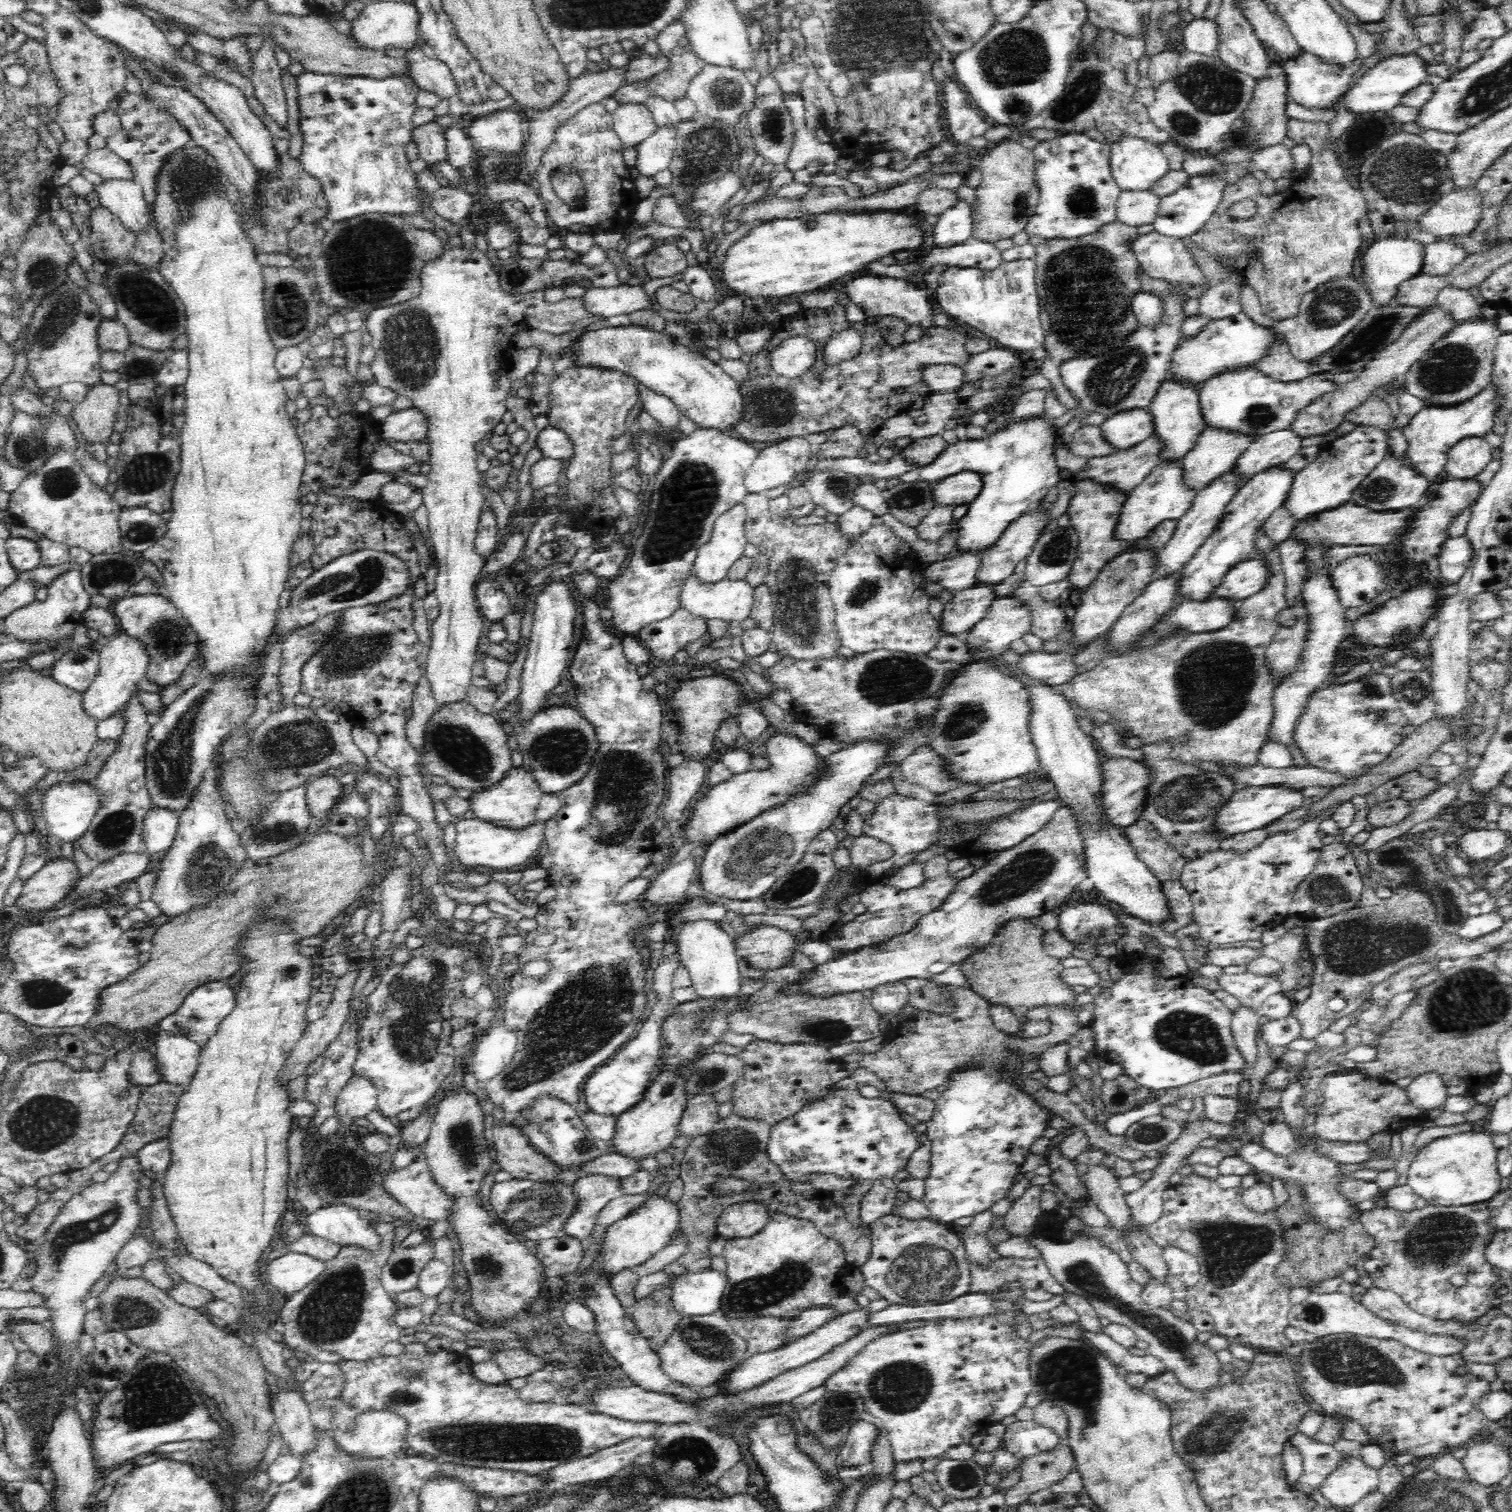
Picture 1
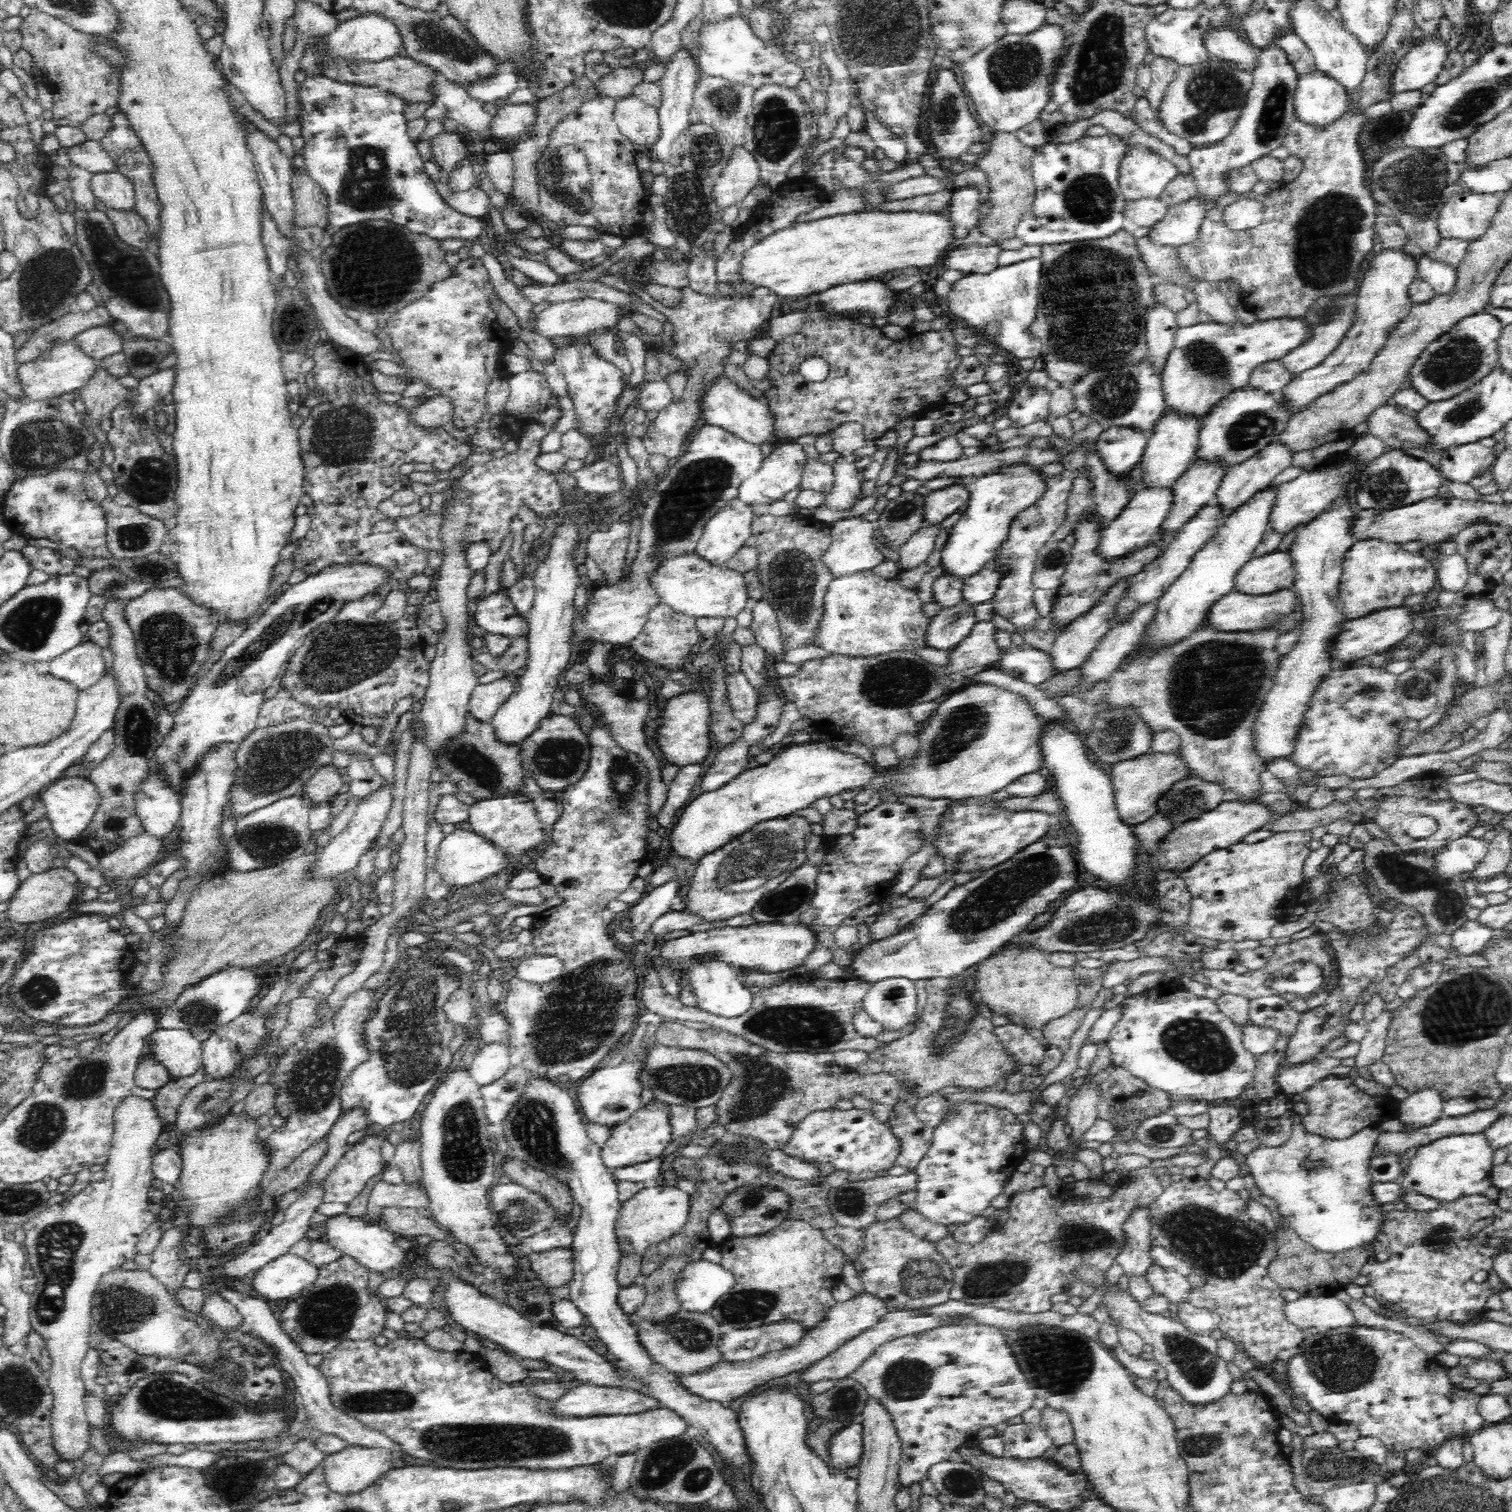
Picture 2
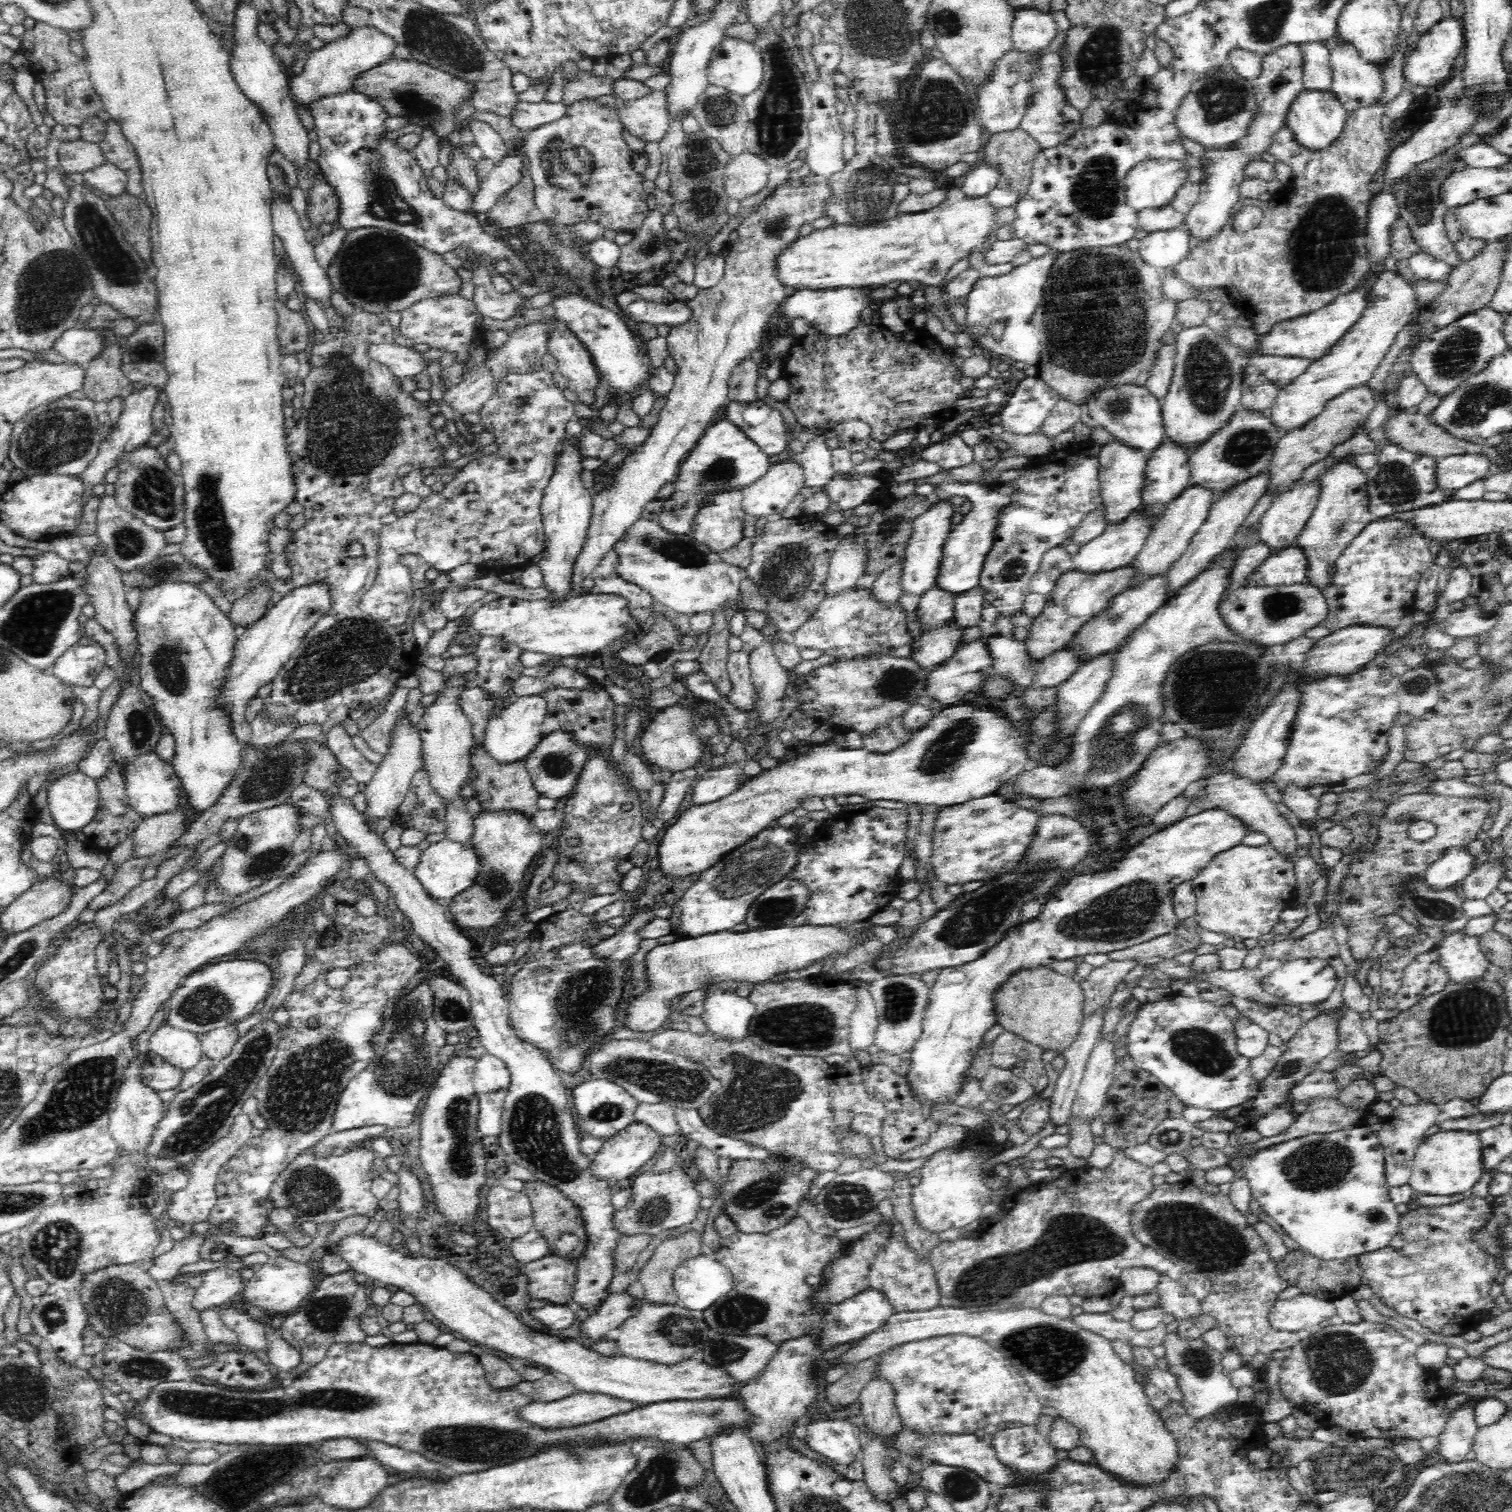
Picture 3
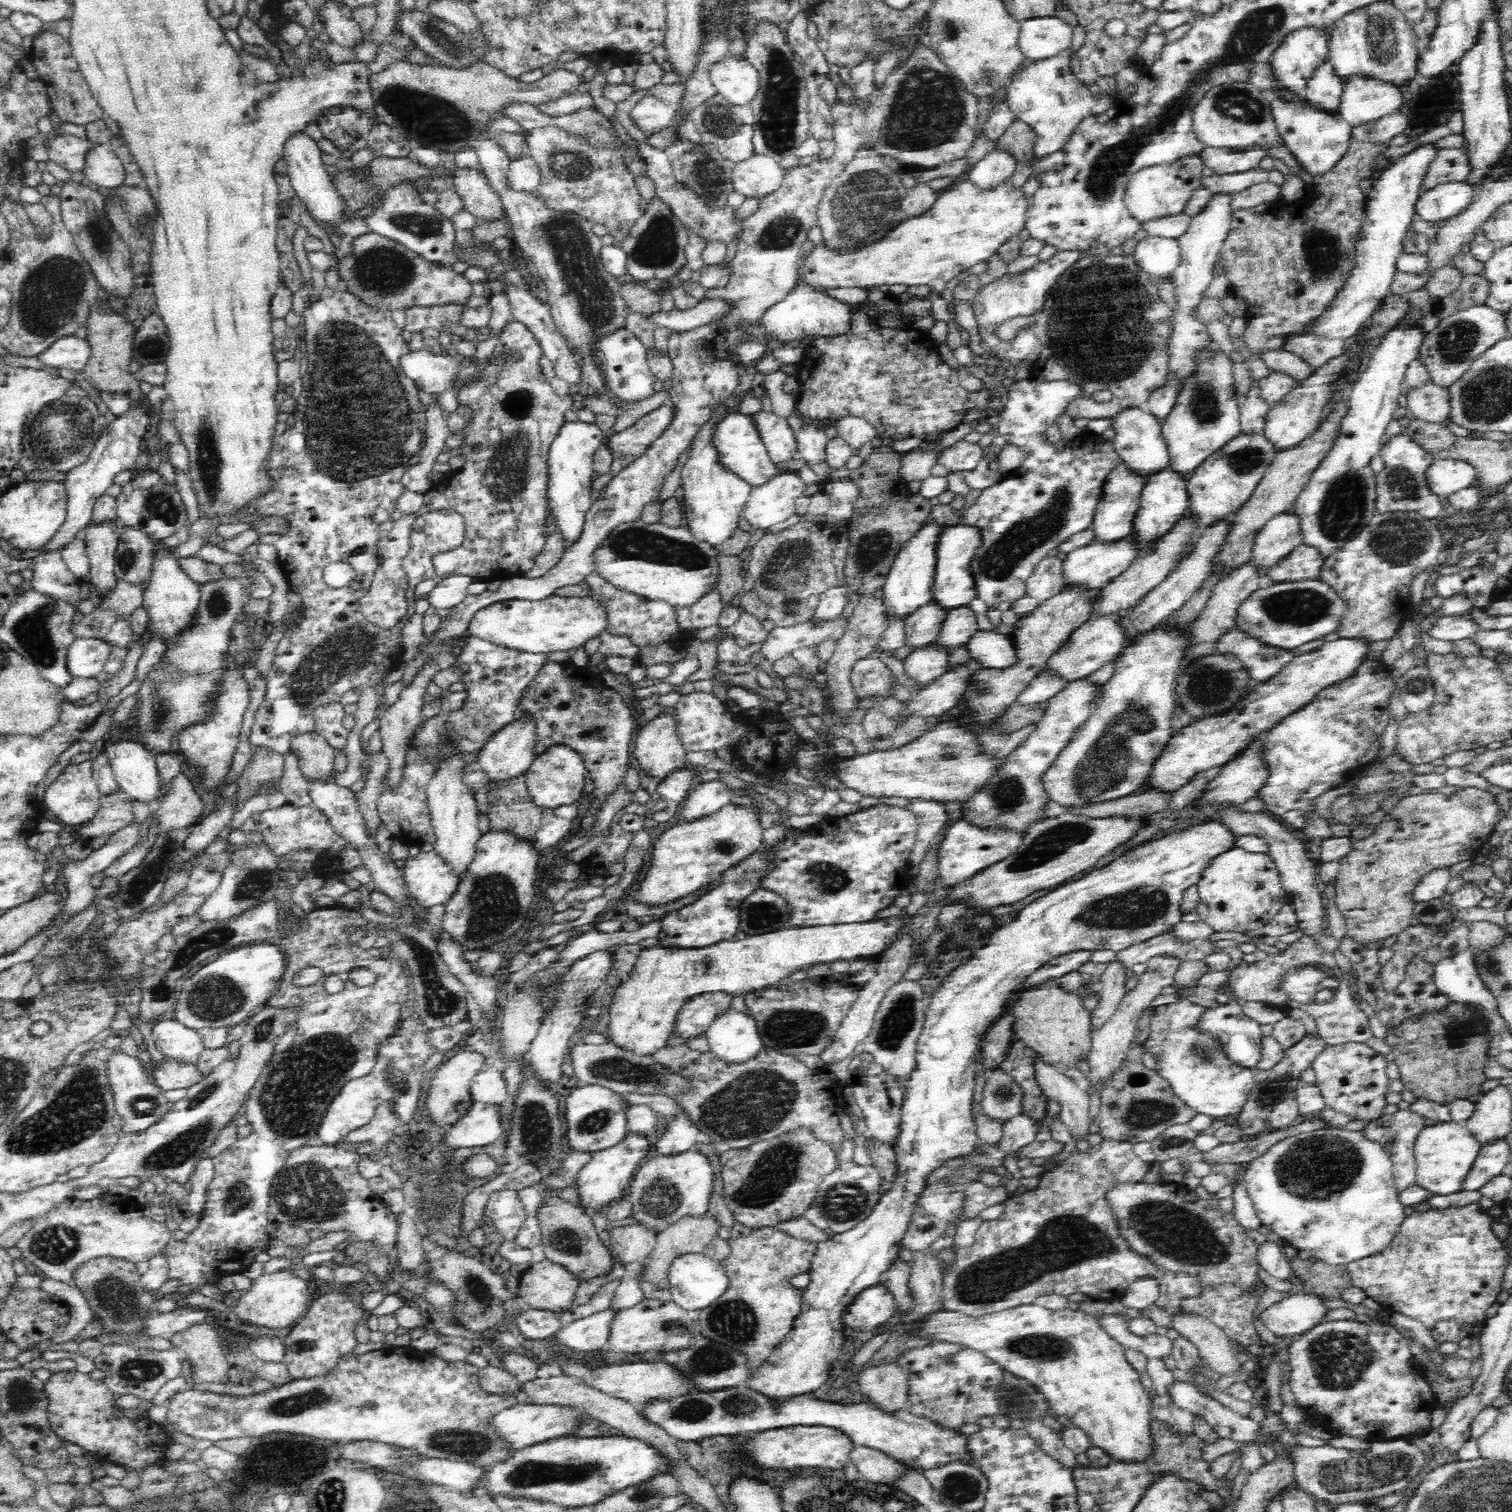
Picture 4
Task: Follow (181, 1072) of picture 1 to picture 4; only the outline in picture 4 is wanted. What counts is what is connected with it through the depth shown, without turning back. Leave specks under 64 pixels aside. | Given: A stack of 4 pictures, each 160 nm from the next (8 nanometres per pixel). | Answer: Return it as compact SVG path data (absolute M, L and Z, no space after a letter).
M175 1018L154 1023L151 1035L156 1049L177 1062L197 1063L205 1050L197 1031Z

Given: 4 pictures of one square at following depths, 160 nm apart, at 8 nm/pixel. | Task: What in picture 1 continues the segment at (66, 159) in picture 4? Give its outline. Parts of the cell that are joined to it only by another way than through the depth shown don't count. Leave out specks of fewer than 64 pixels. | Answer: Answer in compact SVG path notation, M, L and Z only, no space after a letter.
M89 148L82 164L84 169L98 174L102 180L133 178L128 163L114 155L108 148Z

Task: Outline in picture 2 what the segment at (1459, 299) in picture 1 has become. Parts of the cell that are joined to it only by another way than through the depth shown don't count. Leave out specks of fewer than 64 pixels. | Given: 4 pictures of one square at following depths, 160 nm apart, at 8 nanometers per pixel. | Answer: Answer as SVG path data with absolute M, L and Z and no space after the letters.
M1428 255L1415 262L1416 276L1428 282L1436 293L1447 293L1456 284L1456 269L1446 262L1434 260Z

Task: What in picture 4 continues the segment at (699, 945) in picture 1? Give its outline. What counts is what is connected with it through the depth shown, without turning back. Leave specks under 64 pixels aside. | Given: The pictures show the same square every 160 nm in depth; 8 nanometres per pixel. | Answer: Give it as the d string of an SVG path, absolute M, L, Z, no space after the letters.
M732 1008L716 1018L707 1032L710 1052L730 1067L752 1061L764 1048L755 1019Z

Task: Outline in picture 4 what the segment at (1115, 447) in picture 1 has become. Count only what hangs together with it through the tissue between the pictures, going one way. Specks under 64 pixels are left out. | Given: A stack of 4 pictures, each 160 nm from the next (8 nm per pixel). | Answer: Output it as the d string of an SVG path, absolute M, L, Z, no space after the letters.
M1120 462L1118 468L1110 474L1106 484L1104 484L1104 494L1096 509L1091 526L1093 532L1091 542L1112 544L1112 542L1120 542L1123 538L1133 534L1133 522L1136 511L1140 508L1144 486L1146 486L1146 481L1137 474L1130 472L1123 465L1123 462Z

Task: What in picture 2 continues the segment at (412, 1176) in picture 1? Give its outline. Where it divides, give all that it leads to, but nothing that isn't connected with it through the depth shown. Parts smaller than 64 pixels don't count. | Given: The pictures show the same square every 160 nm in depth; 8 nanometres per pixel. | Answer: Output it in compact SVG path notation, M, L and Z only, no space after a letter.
M385 1181L374 1182L374 1186L370 1190L366 1212L359 1216L359 1219L370 1224L379 1221L384 1208L416 1207L418 1210L424 1210L424 1208L428 1208L429 1203L428 1195L425 1194L422 1186L408 1187L404 1182L399 1185L391 1185Z

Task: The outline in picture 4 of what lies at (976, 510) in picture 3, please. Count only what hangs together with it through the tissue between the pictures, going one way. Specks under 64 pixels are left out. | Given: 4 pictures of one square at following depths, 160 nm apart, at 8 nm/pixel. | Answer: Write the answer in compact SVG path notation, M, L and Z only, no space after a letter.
M942 526L935 544L936 572L932 586L932 602L941 610L948 612L969 607L970 602L977 598L975 581L969 567L980 541L980 533L973 526Z

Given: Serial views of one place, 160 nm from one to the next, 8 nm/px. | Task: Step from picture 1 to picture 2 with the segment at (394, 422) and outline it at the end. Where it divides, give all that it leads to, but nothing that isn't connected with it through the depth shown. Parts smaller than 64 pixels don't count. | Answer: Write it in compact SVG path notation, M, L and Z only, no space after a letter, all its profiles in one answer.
M440 393L412 408L412 419L418 425L428 427L429 429L436 428L448 421L452 421L454 408L456 408L454 399L450 395Z

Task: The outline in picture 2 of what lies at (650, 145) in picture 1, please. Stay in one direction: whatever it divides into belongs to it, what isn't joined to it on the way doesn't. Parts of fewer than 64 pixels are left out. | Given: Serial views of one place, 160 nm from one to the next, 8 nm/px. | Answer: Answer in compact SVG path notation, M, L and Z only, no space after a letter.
M680 47L665 64L666 71L660 78L660 89L662 90L662 104L657 109L659 113L661 138L660 141L650 147L650 161L666 163L671 157L671 146L674 140L680 134L691 126L690 122L690 108L694 107L694 94L698 89L700 82L704 78L704 74L700 74L701 64L698 60L699 50L694 47L693 51L690 47Z

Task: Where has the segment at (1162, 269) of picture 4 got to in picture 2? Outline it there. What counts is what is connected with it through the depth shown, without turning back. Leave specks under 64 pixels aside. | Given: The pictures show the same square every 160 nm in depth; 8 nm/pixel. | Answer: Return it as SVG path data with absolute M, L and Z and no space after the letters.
M1199 195L1190 202L1168 208L1168 215L1158 225L1152 226L1148 240L1159 248L1178 249L1196 240L1202 220L1208 210L1201 204Z

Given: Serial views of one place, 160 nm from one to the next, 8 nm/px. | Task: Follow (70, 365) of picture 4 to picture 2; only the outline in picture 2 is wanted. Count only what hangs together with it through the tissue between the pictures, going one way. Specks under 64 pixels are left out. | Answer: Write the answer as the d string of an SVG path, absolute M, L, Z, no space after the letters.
M105 326L89 328L73 336L73 343L77 348L97 363L106 356L122 351L123 341L124 338L120 334Z

